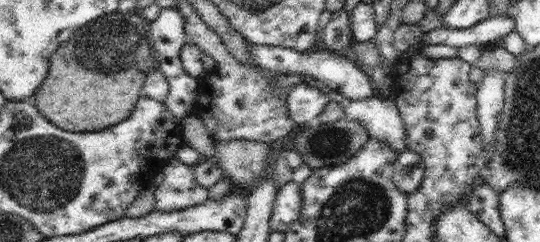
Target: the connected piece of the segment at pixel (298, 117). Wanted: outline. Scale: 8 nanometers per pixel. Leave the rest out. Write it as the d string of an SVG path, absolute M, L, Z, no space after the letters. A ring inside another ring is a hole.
M301 82L291 88L286 96L289 117L296 123L306 123L318 117L329 103L329 98L311 83Z

